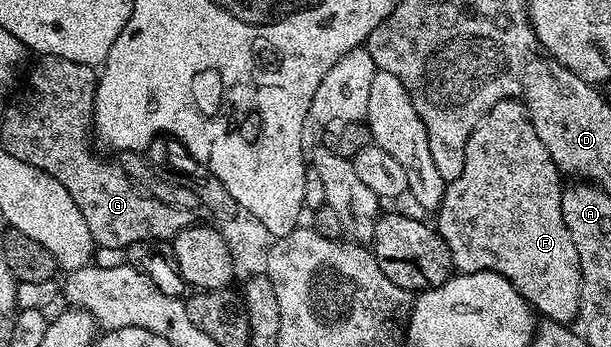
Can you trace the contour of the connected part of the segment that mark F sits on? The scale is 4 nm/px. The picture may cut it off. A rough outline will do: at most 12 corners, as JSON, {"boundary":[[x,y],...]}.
{"boundary":[[527,116],[468,137],[434,225],[452,265],[575,323],[562,175]]}

